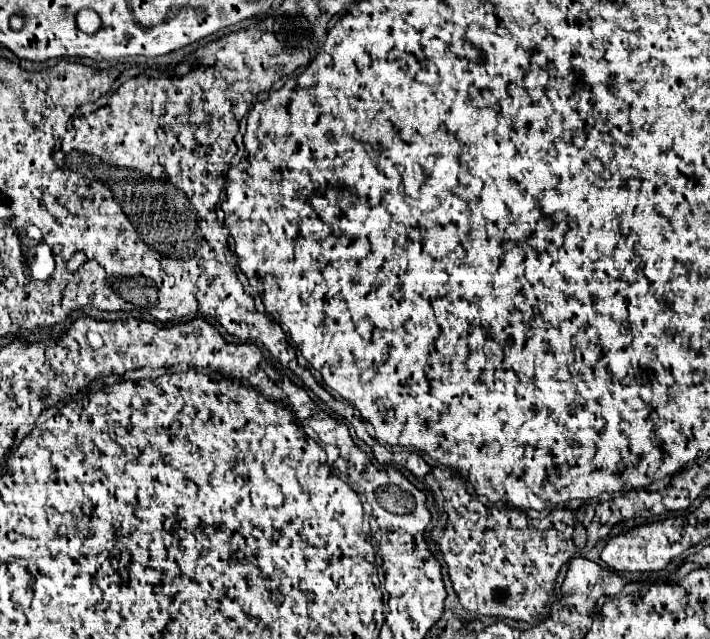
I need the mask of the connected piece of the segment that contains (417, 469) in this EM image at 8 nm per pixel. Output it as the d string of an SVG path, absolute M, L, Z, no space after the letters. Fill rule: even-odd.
M409 452L407 461L404 465L417 479L420 479L424 475L424 469L431 469L418 453Z

